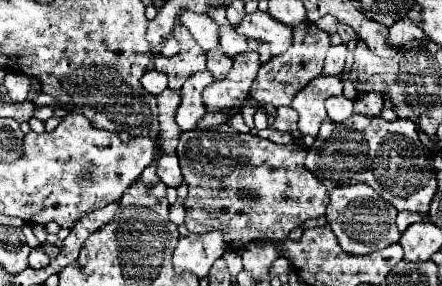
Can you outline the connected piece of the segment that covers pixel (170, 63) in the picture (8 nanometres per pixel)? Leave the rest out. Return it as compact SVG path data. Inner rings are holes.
M176 25L175 38L181 43L181 51L167 59L167 57L157 57L155 59L155 69L163 71L169 75L169 89L177 91L183 87L183 83L197 71L205 71L205 51L195 43L193 35L187 31L187 27Z

